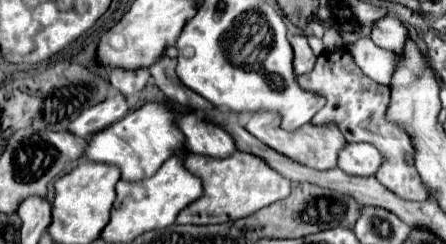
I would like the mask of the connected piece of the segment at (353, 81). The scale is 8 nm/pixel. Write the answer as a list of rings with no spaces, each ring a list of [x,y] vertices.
[[[332,51],[322,53],[316,61],[316,67],[298,77],[300,87],[316,91],[326,97],[326,107],[312,119],[316,125],[328,125],[336,123],[344,135],[346,141],[366,141],[376,145],[378,149],[408,149],[406,153],[412,153],[412,145],[408,135],[398,129],[396,125],[386,121],[386,107],[390,99],[390,87],[378,85],[366,77],[358,65],[354,63],[352,55],[348,51]]]

